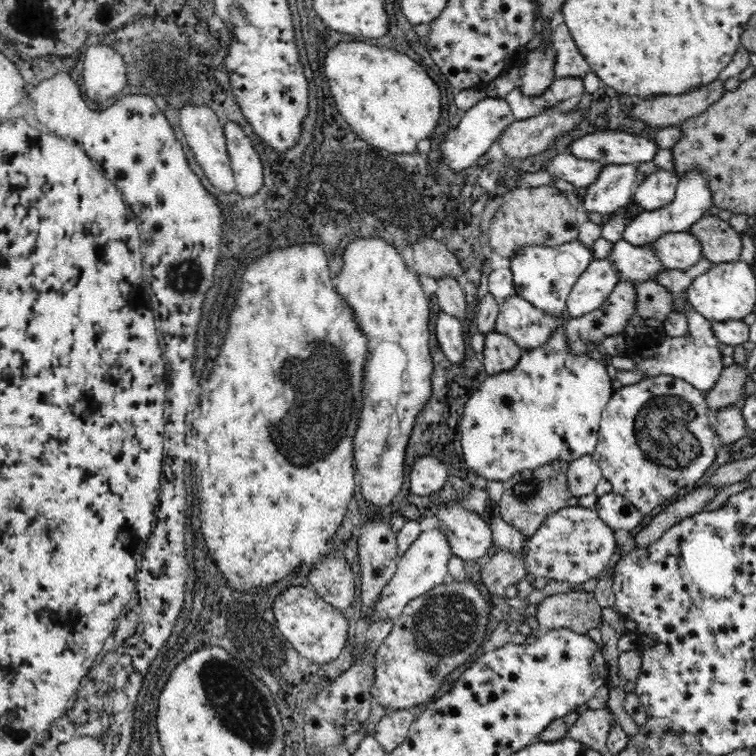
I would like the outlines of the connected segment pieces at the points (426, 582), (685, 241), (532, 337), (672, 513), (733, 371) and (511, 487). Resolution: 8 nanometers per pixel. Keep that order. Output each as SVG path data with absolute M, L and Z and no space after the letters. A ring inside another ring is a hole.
M440 526L430 530L430 532L420 532L418 538L414 540L414 544L400 558L394 578L388 582L388 586L382 590L378 602L374 604L374 612L370 616L372 624L376 624L380 620L386 620L386 618L396 620L398 616L402 616L402 610L408 606L408 602L428 594L428 590L442 584L444 576L448 574L448 560L452 556L454 556L452 548L450 548L448 538L446 538L446 534Z
M670 232L654 240L650 246L654 246L656 258L668 268L668 270L688 270L690 266L698 264L702 256L702 244L696 236L690 232Z
M510 296L500 306L494 332L508 336L522 350L534 350L546 344L554 336L554 332L558 328L564 328L568 322L568 310L560 320L554 320L552 316L546 316L542 310L534 308L528 300Z
M700 486L694 492L686 494L682 500L676 504L668 506L662 514L658 514L648 526L644 526L638 536L636 536L636 548L646 548L648 544L656 542L666 530L670 530L674 524L680 524L682 520L704 512L704 506L720 492L722 488L710 488L710 486Z
M730 366L722 370L720 380L714 384L714 388L704 392L704 400L708 406L708 412L718 412L722 408L730 406L744 406L746 398L744 396L744 386L746 380L752 380L748 374L748 366Z
M544 464L534 470L518 472L510 480L504 482L504 496L498 504L498 514L506 524L512 524L516 530L524 534L524 538L532 538L536 530L544 524L548 516L554 512L568 508L568 500L572 498L568 478L566 478L566 468L554 468L552 464Z

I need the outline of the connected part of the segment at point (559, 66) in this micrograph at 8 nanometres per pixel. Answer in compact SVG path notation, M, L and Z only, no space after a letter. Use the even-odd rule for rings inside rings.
M560 24L554 28L552 46L556 52L556 66L554 66L556 78L566 78L566 76L584 78L586 72L590 72L590 64L582 56L580 48L576 46L576 40L566 24Z

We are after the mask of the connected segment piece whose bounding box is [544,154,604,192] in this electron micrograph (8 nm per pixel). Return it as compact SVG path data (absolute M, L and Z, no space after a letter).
M558 154L544 164L546 172L550 172L566 182L572 182L578 188L578 192L586 190L598 178L602 168L604 168L602 162L580 160L574 154Z

